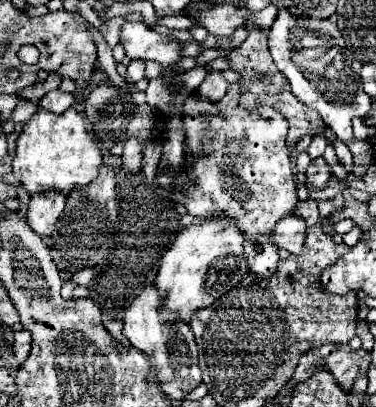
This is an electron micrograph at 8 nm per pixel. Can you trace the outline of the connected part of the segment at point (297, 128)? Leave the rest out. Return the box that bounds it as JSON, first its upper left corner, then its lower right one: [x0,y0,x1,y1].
[228,27,324,149]

